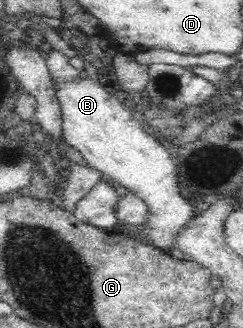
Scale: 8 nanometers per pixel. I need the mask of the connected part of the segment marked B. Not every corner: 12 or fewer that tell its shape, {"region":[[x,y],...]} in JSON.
{"region":[[96,80],[55,92],[65,143],[146,204],[167,253],[192,221],[176,159]]}

